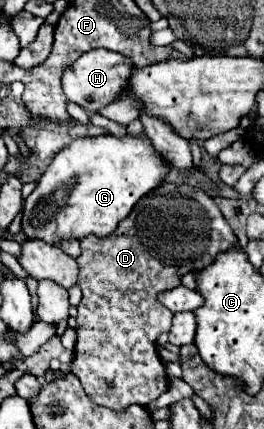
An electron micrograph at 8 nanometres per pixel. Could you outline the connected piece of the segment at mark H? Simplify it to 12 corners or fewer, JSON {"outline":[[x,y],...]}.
{"outline":[[91,49],[65,69],[69,101],[93,113],[117,99],[133,63]]}

